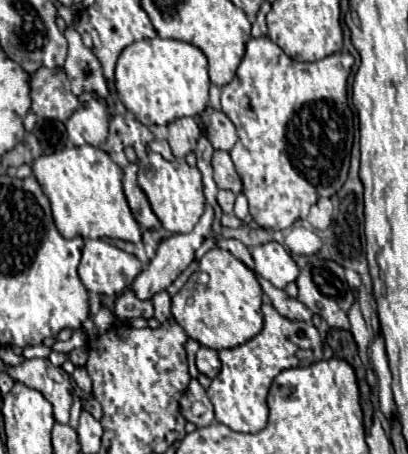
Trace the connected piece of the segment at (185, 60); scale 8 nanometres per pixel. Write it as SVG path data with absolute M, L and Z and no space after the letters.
M155 37L123 49L115 69L115 87L121 103L137 121L143 125L169 125L181 117L197 117L207 109L211 85L207 69L207 57L195 45Z

